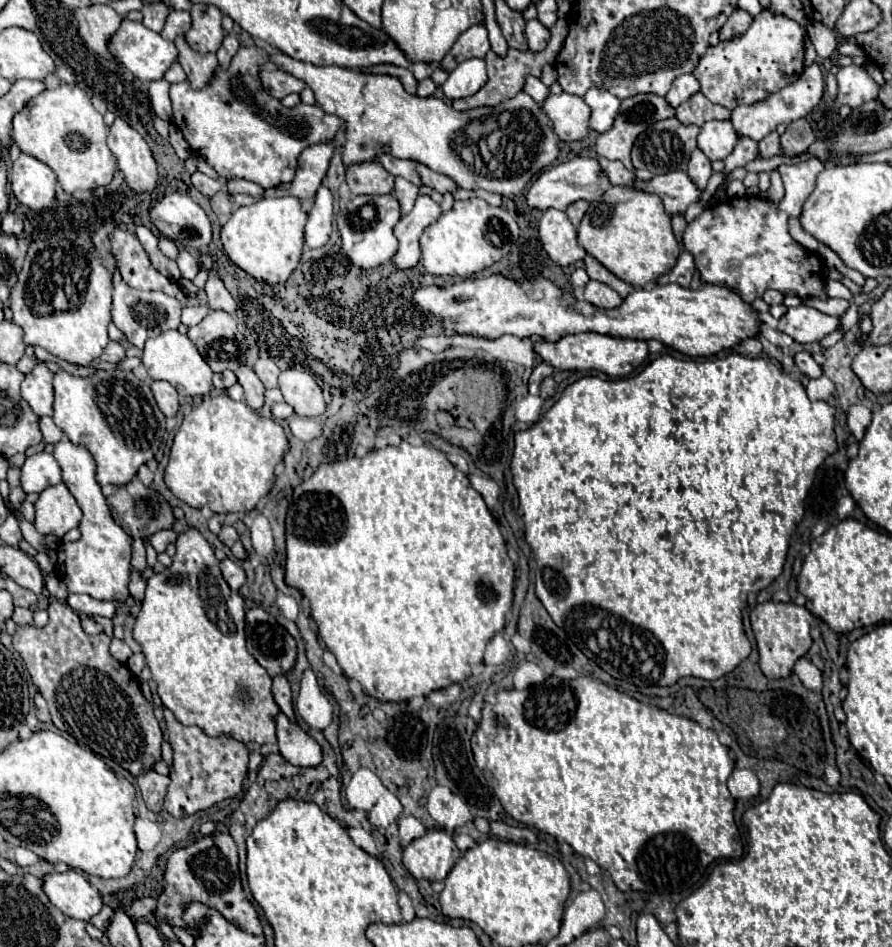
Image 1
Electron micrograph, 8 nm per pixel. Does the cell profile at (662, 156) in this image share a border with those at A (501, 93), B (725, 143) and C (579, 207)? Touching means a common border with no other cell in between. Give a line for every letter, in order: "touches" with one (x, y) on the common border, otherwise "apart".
A: apart
B: touches (697, 138)
C: apart

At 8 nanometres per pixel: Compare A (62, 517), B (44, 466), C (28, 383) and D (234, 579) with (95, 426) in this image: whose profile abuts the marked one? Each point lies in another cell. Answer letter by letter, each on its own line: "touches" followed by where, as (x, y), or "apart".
A: apart
B: apart
C: touches (53, 394)
D: apart

